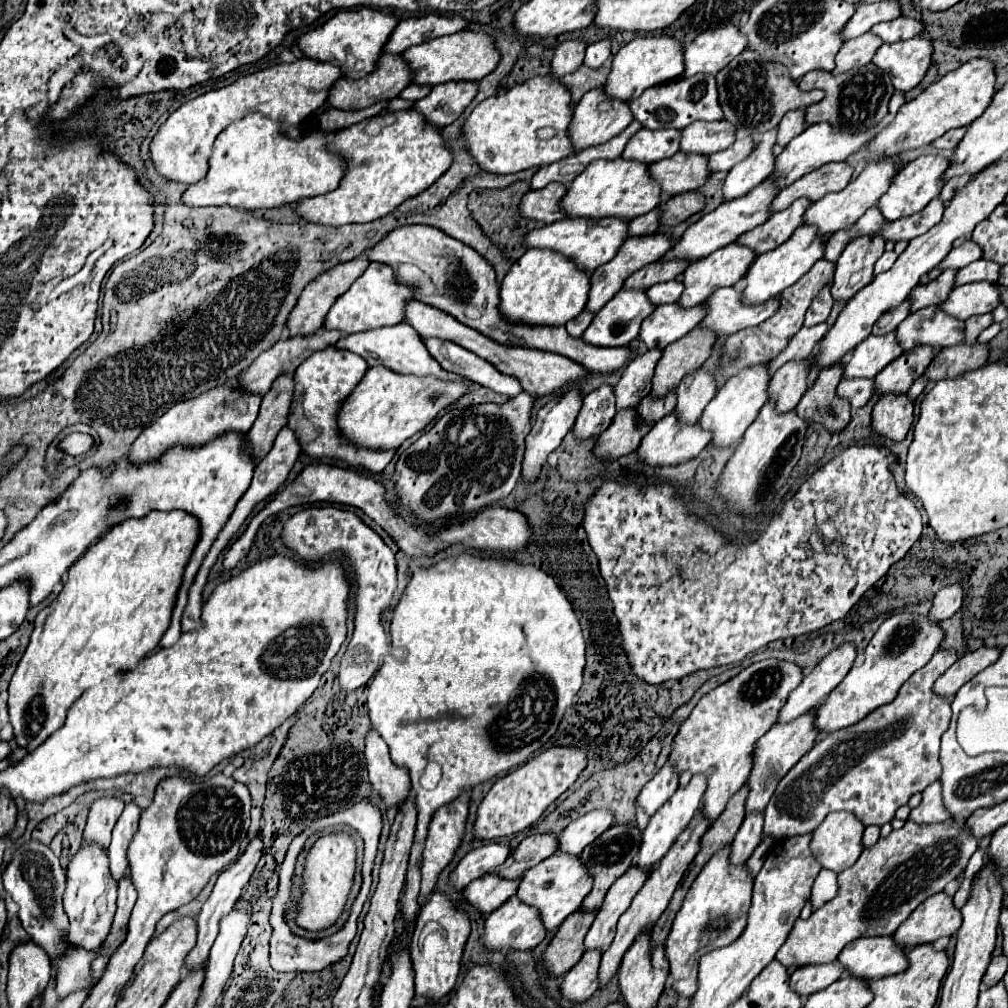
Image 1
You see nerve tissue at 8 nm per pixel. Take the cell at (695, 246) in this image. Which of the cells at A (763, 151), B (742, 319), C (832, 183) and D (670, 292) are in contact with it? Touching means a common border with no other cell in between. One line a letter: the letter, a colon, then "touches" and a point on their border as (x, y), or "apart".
A: touches (747, 192)
B: apart
C: touches (773, 199)
D: apart

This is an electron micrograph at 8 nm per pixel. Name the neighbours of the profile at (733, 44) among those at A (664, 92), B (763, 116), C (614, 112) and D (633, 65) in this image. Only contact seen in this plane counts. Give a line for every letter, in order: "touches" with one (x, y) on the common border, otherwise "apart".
A: touches (698, 73)
B: touches (731, 60)
C: apart
D: touches (683, 60)

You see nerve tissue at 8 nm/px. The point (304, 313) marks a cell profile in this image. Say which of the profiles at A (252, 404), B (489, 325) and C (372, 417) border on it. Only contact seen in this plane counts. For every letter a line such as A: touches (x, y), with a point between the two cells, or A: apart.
A: apart
B: touches (368, 257)
C: apart

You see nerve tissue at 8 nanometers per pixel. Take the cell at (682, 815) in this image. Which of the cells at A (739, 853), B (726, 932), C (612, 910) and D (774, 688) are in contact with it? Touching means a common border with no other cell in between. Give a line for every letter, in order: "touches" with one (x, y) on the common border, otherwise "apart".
A: apart
B: apart
C: touches (640, 867)
D: touches (706, 786)

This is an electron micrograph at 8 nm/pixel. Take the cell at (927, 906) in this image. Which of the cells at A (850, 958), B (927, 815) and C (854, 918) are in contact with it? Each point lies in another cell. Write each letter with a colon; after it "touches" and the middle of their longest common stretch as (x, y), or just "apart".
A: touches (897, 942)
B: apart
C: touches (914, 910)

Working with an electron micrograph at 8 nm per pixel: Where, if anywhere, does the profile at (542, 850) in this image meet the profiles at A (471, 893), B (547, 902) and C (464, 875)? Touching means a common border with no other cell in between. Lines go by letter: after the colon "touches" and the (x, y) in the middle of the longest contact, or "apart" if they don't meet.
A: touches (504, 877)
B: touches (538, 863)
C: touches (504, 861)

